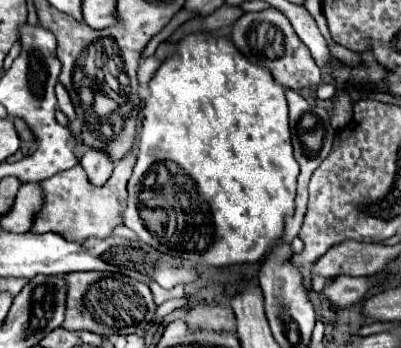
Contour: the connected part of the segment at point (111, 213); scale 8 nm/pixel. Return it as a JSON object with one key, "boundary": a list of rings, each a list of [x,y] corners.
{"boundary":[[[132,151],[122,161],[118,161],[112,177],[102,187],[96,187],[88,181],[82,165],[74,165],[72,169],[60,171],[60,173],[44,179],[42,189],[46,193],[46,199],[44,199],[42,211],[34,219],[32,231],[34,233],[56,231],[70,241],[84,241],[92,235],[96,235],[96,237],[110,235],[112,229],[122,223],[120,213],[126,207],[126,183],[130,179],[134,163],[136,163],[136,153]]]}

